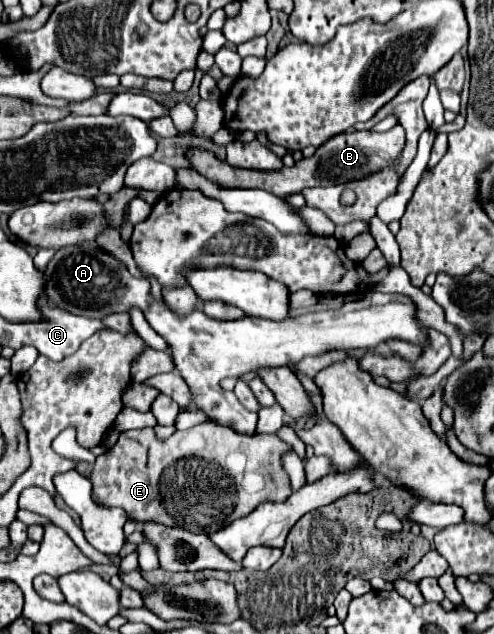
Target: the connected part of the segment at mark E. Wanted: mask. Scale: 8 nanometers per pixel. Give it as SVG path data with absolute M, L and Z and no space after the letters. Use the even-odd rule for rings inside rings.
M204 422L184 432L176 430L170 438L160 440L154 428L126 430L120 434L116 446L108 454L96 458L90 482L94 486L94 502L98 506L122 508L128 518L136 522L158 522L164 526L176 526L198 534L214 534L230 522L248 516L260 502L284 502L290 496L290 478L282 466L282 456L290 452L290 444L276 434L238 434L230 428ZM166 472L166 500L160 496L160 480Z

